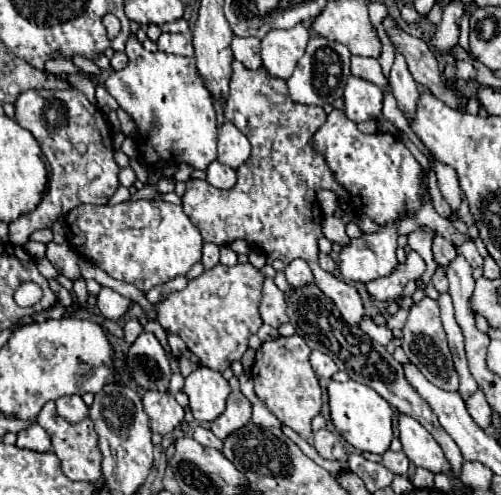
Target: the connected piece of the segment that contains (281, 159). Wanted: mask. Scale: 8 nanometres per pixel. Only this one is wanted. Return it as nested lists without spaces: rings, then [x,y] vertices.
[[[233,62],[225,118],[247,136],[253,146],[251,156],[237,168],[237,184],[229,190],[213,188],[205,180],[187,180],[187,192],[183,196],[185,214],[199,228],[205,242],[225,246],[241,238],[271,260],[277,258],[289,264],[295,258],[303,258],[313,270],[315,284],[335,302],[343,320],[347,324],[359,324],[365,316],[359,292],[321,270],[317,262],[317,240],[323,238],[321,226],[325,220],[317,202],[317,192],[333,190],[337,196],[347,194],[347,190],[335,182],[335,174],[331,174],[327,160],[311,146],[315,130],[319,130],[327,118],[325,110],[321,106],[293,102],[287,82],[271,78],[267,70],[247,70],[243,64]]]

